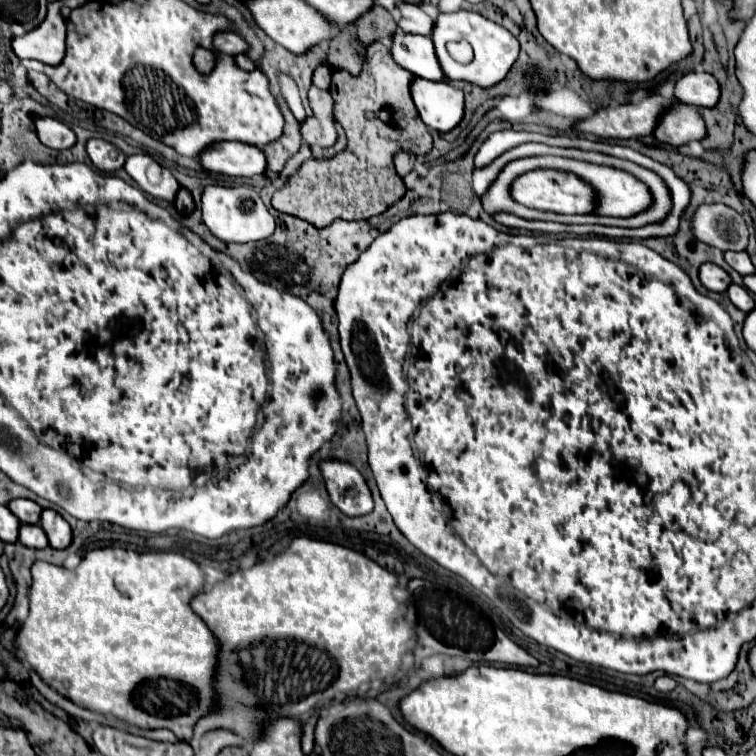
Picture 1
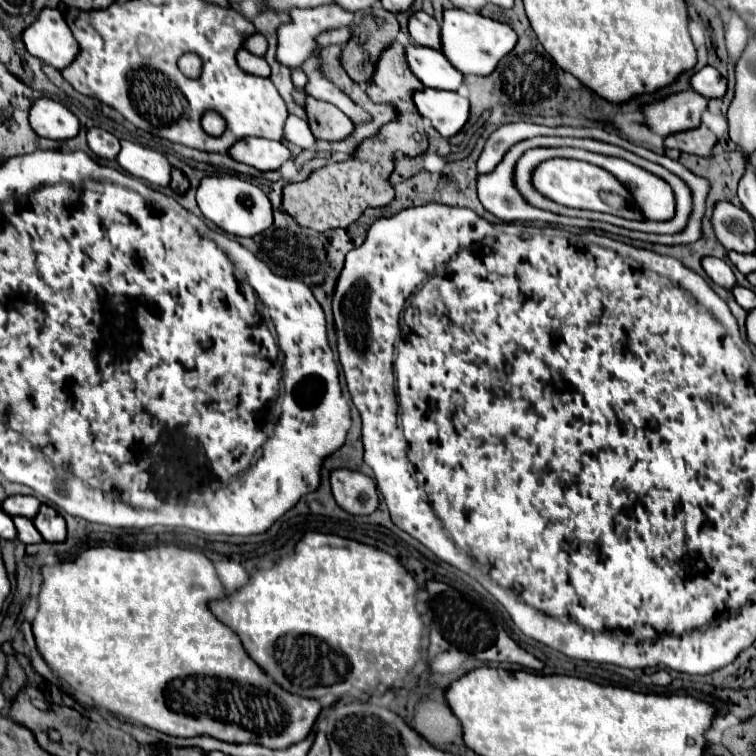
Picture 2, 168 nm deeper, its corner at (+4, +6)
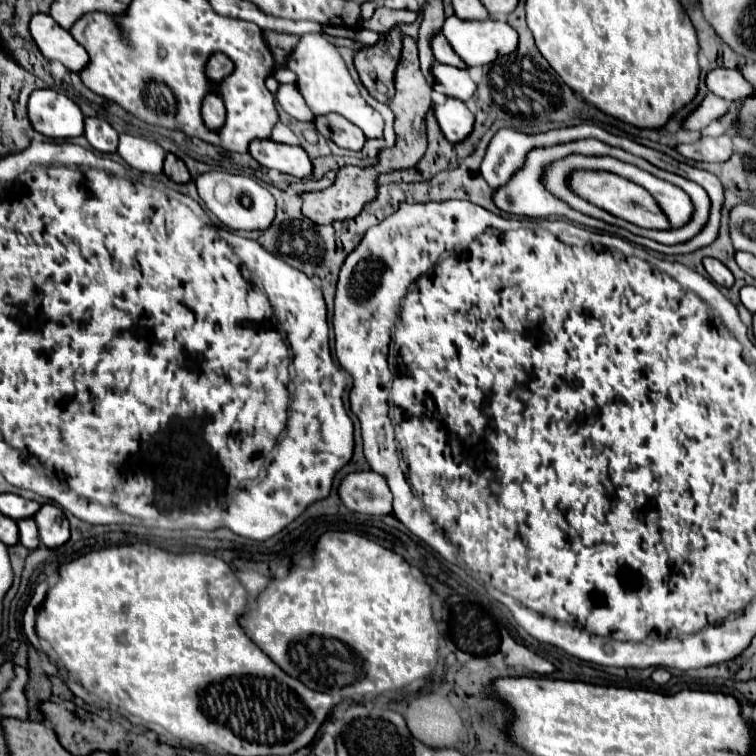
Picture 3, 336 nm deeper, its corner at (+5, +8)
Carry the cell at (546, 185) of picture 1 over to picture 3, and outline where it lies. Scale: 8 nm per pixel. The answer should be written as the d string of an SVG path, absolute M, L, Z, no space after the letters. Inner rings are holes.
M575 169L575 171L571 171L567 185L577 197L581 197L581 199L597 205L599 209L603 209L615 217L621 217L633 225L639 225L645 229L669 229L669 221L663 215L663 211L659 209L657 201L643 187L639 187L639 185L635 185L635 183L615 175L615 173Z

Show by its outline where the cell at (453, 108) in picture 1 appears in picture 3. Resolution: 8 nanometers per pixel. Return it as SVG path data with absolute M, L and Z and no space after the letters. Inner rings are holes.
M447 99L443 105L433 105L435 111L435 119L443 131L443 135L451 141L451 143L459 143L463 141L471 129L473 129L473 113L467 109L465 103L455 101L455 99Z

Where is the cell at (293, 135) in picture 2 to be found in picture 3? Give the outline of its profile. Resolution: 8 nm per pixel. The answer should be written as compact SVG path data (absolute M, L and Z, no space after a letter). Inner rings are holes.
M277 123L275 127L273 127L273 135L271 135L271 139L273 141L277 141L277 143L289 143L289 145L299 145L299 139L297 139L297 135L287 127L287 125L283 125L283 123Z

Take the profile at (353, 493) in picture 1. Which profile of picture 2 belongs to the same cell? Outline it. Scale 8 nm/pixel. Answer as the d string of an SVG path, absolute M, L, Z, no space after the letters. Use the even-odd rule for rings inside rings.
M336 469L330 475L336 503L352 515L370 515L378 509L378 491L374 479L350 469Z

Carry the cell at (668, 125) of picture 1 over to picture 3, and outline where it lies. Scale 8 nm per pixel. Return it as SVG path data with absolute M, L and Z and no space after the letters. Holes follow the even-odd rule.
M729 135L719 137L701 137L699 141L691 145L677 145L677 151L693 161L705 161L705 163L721 163L727 161L733 153L733 143Z

